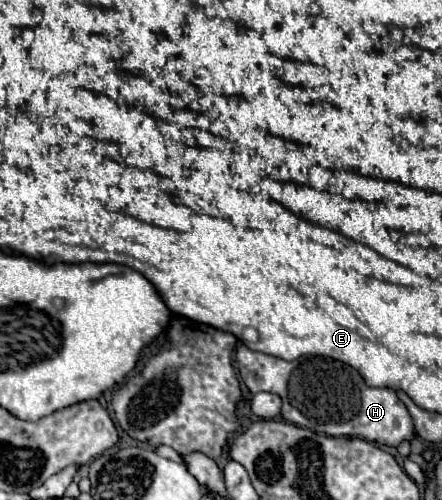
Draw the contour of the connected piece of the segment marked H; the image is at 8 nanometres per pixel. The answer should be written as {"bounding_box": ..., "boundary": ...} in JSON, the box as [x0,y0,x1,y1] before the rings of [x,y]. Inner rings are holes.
{"bounding_box":[236,345,414,447],"boundary":[[[238,345],[236,349],[236,363],[238,363],[238,373],[242,383],[248,387],[250,393],[258,391],[268,391],[274,393],[282,399],[282,415],[286,421],[306,427],[316,433],[326,433],[332,437],[360,437],[378,445],[388,445],[388,447],[398,447],[402,441],[412,441],[414,439],[414,427],[412,427],[412,417],[408,415],[408,409],[404,403],[396,397],[392,389],[374,389],[364,385],[362,375],[352,369],[350,365],[326,357],[300,357],[296,361],[284,361],[266,353],[252,351],[244,345]]]}

